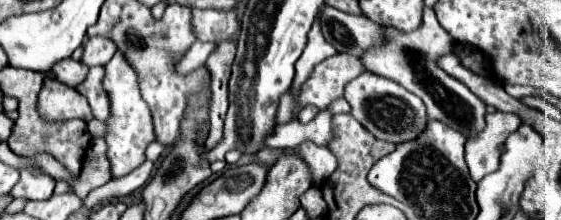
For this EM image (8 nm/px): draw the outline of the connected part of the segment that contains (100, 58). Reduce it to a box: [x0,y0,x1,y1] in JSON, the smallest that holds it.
[81,37,115,67]

